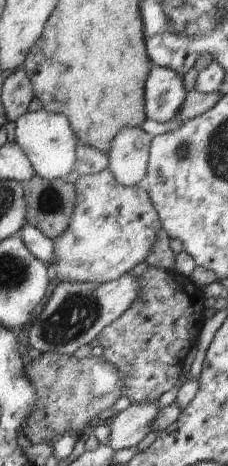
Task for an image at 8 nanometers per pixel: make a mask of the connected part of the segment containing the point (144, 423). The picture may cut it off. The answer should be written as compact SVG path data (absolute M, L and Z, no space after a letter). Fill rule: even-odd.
M157 401L148 403L130 403L120 413L116 413L108 426L110 437L108 447L117 450L136 447L151 431L158 413Z

